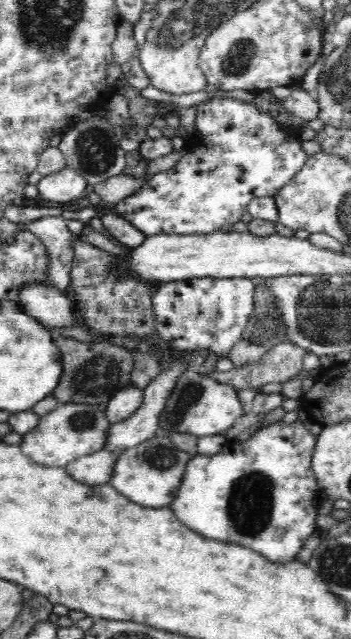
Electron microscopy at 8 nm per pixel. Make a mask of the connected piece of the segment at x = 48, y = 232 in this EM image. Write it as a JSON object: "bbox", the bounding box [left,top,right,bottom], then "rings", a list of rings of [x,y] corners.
{"bbox":[18,215,75,293],"rings":[[[60,215],[18,224],[22,230],[32,232],[45,243],[49,253],[47,277],[50,285],[61,293],[67,291],[71,284],[71,266],[75,256],[75,249],[71,246],[73,232],[69,231],[67,221]]]}

